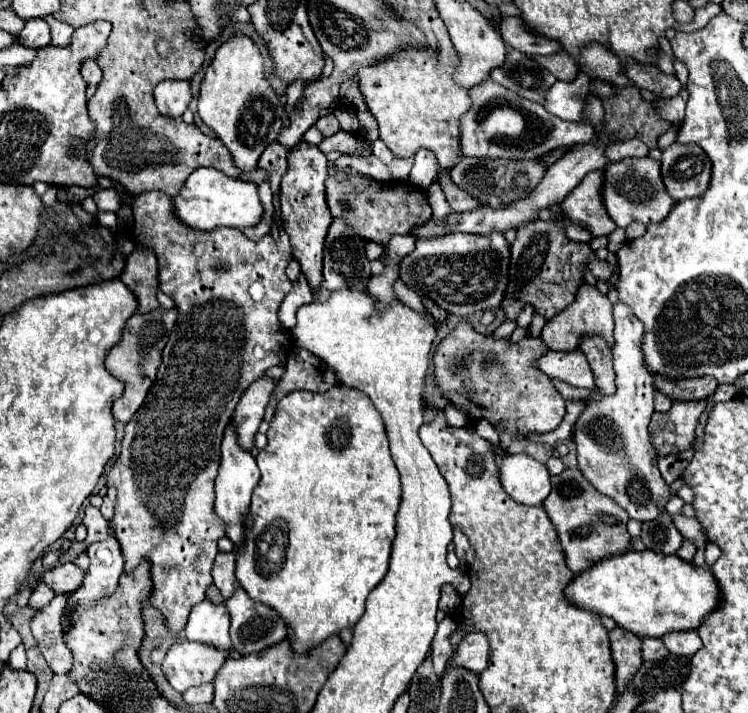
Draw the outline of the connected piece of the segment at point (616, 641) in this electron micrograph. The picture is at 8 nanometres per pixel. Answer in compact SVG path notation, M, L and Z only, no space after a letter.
M620 627L610 631L610 649L612 649L612 661L616 665L614 673L614 685L616 685L616 695L622 695L628 689L628 683L632 681L634 673L642 665L640 657L640 637L624 631Z

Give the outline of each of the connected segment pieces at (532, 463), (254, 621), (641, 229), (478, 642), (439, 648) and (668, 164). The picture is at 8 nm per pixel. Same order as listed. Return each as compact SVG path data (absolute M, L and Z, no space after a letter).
M506 455L500 465L500 483L506 495L522 505L542 505L550 493L548 469L528 455Z
M236 587L234 595L226 601L226 609L230 613L230 639L232 647L240 655L250 655L250 653L260 653L266 647L272 647L274 643L282 641L286 637L286 623L278 617L276 611L262 603L254 603L242 587Z
M634 221L625 230L626 240L631 241L641 237L646 232L647 226L643 223Z
M474 631L462 639L462 643L460 643L458 651L454 653L450 665L456 665L456 667L462 665L474 673L482 673L488 665L488 657L490 657L488 653L490 653L488 639L482 633Z
M450 617L442 619L438 623L438 631L434 635L434 643L432 643L432 651L430 651L430 657L434 661L434 671L436 675L442 675L442 671L446 669L450 657L452 657L452 647L450 647L450 633L454 631L454 623Z
M670 145L662 151L662 181L674 201L698 197L710 181L710 161L698 145Z

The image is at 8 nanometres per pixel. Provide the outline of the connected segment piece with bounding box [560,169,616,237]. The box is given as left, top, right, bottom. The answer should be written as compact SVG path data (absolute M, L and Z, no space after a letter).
M602 169L586 175L582 183L560 203L562 215L570 223L590 231L592 237L610 235L616 229L616 225L606 215L602 199L598 197L600 187L602 187Z

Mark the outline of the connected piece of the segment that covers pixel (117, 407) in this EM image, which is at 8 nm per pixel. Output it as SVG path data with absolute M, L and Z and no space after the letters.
M158 307L156 311L146 313L146 315L136 313L134 317L128 319L128 323L122 331L122 339L108 351L108 355L104 359L108 373L114 375L116 379L122 379L122 383L124 383L124 393L118 401L114 401L114 407L112 407L112 415L116 421L128 423L132 419L132 415L144 403L148 389L156 379L156 371L158 371L160 359L162 359L162 349L166 345L166 339L170 335L174 323L176 323L176 315L178 315L176 309L168 311L162 307Z

